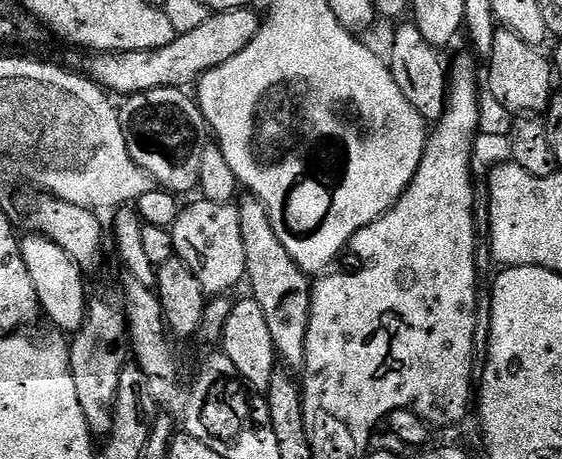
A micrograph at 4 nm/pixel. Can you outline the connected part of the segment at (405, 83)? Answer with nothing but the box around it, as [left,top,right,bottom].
[387,22,449,122]

